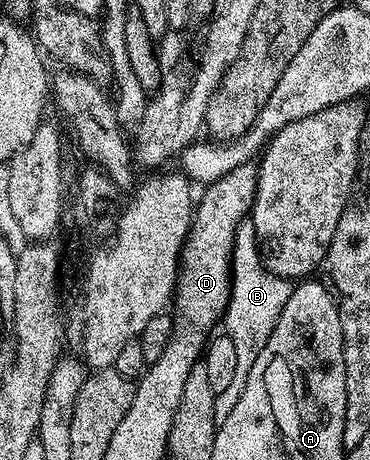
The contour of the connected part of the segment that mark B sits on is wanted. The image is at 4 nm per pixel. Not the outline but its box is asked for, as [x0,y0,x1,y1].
[215,219,292,424]

